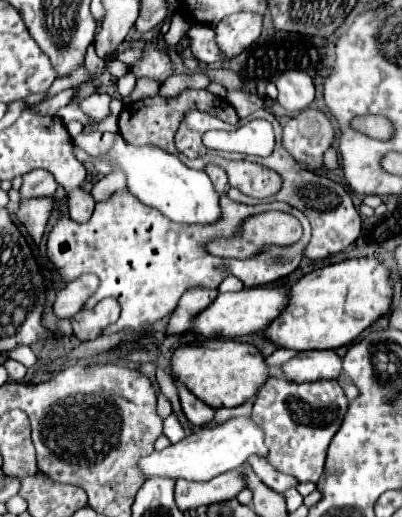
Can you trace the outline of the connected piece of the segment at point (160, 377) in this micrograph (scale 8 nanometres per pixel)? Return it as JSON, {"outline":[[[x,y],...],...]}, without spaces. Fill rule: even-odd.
{"outline":[[[157,368],[157,370],[155,370],[155,376],[157,376],[157,384],[159,384],[161,394],[165,394],[165,396],[167,396],[167,400],[169,400],[169,402],[171,402],[171,406],[173,406],[175,416],[177,416],[177,418],[179,418],[179,422],[189,430],[191,426],[189,426],[189,420],[185,418],[185,414],[183,414],[183,410],[181,410],[179,394],[177,394],[177,388],[175,388],[175,384],[173,384],[173,378],[171,378],[163,368]]]}

